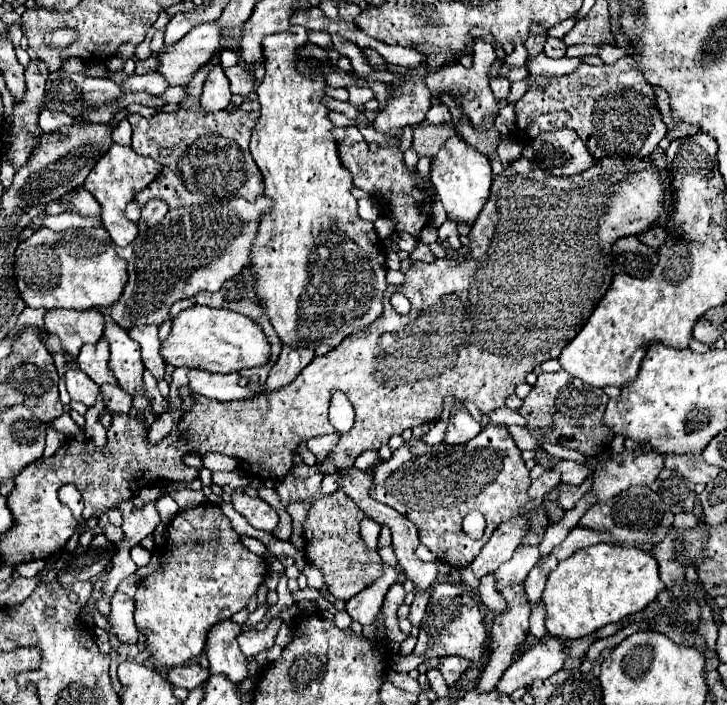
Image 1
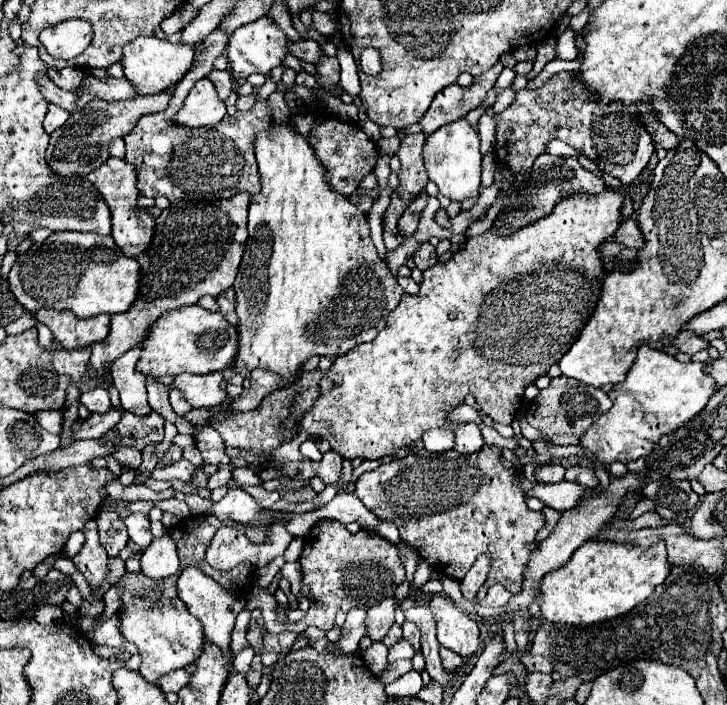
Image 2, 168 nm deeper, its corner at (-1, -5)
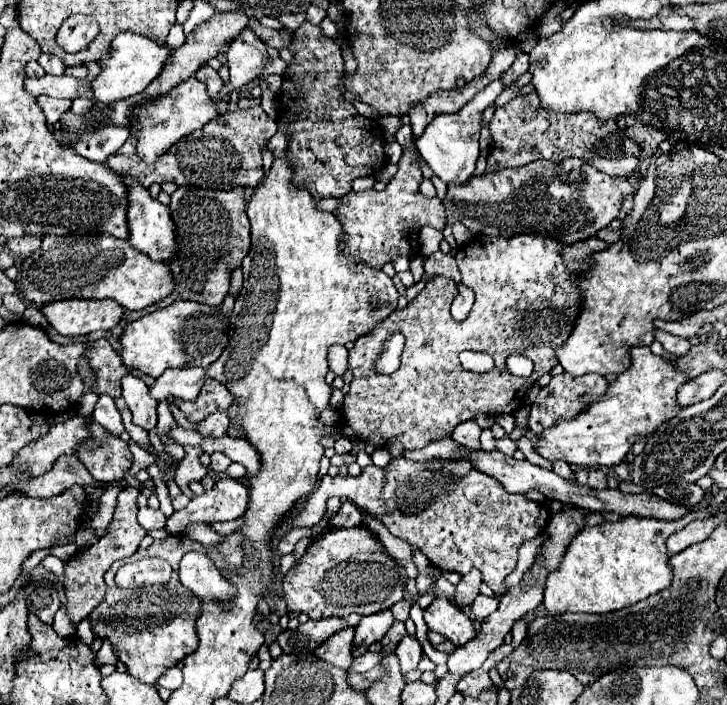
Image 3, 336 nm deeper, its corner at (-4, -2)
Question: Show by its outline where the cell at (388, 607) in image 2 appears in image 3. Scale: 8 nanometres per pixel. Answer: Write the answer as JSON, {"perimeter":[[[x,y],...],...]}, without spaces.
{"perimeter":[[[378,612],[376,616],[366,616],[360,620],[360,624],[356,626],[354,632],[354,640],[352,640],[352,648],[358,646],[370,646],[374,642],[380,642],[384,638],[384,634],[390,630],[394,618],[392,612]]]}

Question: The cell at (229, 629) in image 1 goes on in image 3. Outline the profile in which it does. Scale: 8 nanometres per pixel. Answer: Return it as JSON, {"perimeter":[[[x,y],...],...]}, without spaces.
{"perimeter":[[[188,552],[180,560],[180,582],[196,592],[202,602],[216,600],[228,602],[236,596],[236,588],[228,584],[228,580],[218,572],[214,562],[204,552]]]}

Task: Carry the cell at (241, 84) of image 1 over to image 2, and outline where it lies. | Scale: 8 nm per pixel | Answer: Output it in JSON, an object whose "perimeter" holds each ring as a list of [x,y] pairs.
{"perimeter":[[[211,71],[209,79],[213,79],[213,85],[217,87],[217,93],[219,97],[225,101],[229,97],[229,93],[233,91],[233,77],[229,71]]]}

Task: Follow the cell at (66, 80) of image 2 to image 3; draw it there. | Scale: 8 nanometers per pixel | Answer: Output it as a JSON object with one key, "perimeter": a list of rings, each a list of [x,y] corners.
{"perimeter":[[[40,54],[38,56],[38,64],[46,70],[46,74],[54,74],[54,76],[62,76],[64,68],[66,68],[60,58],[50,56],[50,54]]]}

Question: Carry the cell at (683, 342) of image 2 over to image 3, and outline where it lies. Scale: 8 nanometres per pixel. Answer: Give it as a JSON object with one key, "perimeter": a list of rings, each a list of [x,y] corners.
{"perimeter":[[[654,330],[654,338],[664,346],[664,350],[672,356],[684,356],[688,350],[690,350],[690,344],[686,338],[680,338],[680,336],[672,336],[668,332],[662,332],[662,330]]]}

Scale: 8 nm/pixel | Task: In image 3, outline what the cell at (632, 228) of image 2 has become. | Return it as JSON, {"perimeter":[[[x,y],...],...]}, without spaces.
{"perimeter":[[[614,220],[610,222],[606,228],[602,228],[598,234],[596,234],[600,240],[608,242],[608,244],[614,244],[620,240],[620,220]]]}

